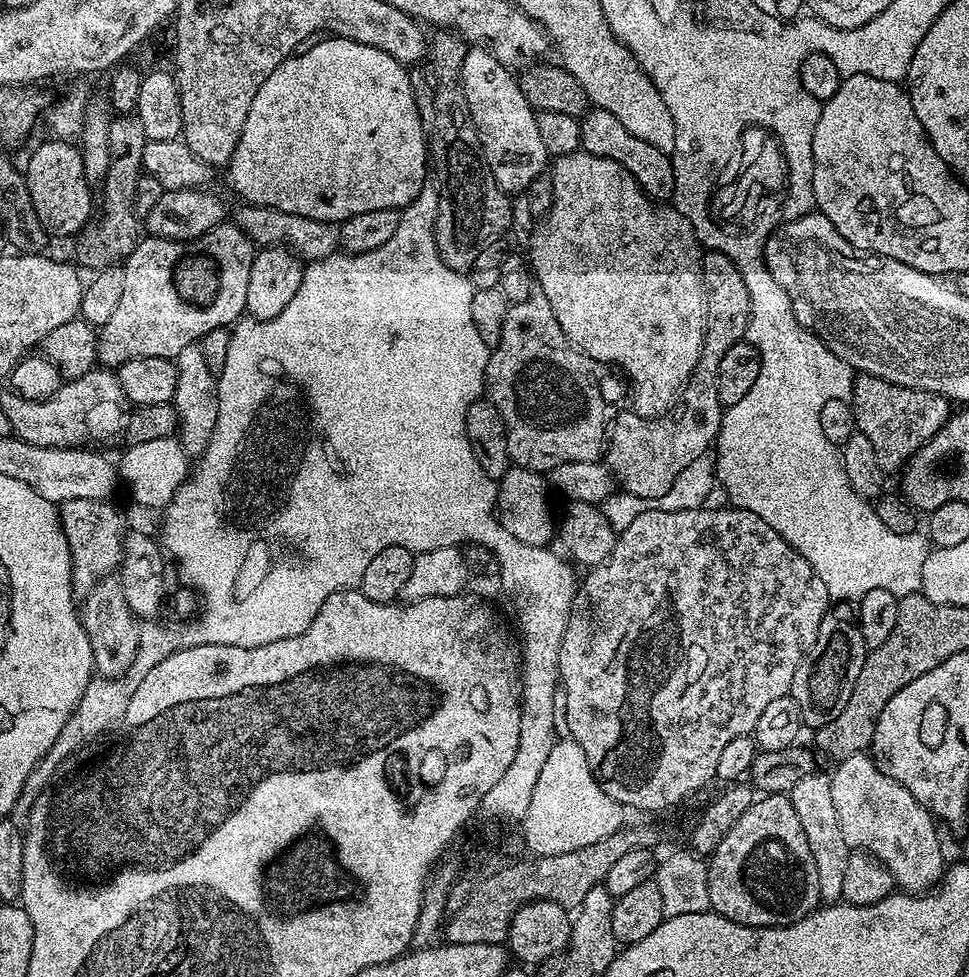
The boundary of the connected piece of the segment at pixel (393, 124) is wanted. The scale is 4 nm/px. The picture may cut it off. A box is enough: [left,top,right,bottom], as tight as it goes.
[226,35,430,222]

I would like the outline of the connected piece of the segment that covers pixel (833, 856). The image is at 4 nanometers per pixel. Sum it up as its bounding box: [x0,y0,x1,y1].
[790,770,850,904]

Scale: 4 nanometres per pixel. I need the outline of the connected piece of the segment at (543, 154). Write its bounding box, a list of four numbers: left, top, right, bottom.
[462,46,550,194]

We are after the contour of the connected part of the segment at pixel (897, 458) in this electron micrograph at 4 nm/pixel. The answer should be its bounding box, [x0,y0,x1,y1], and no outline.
[852,374,950,474]

